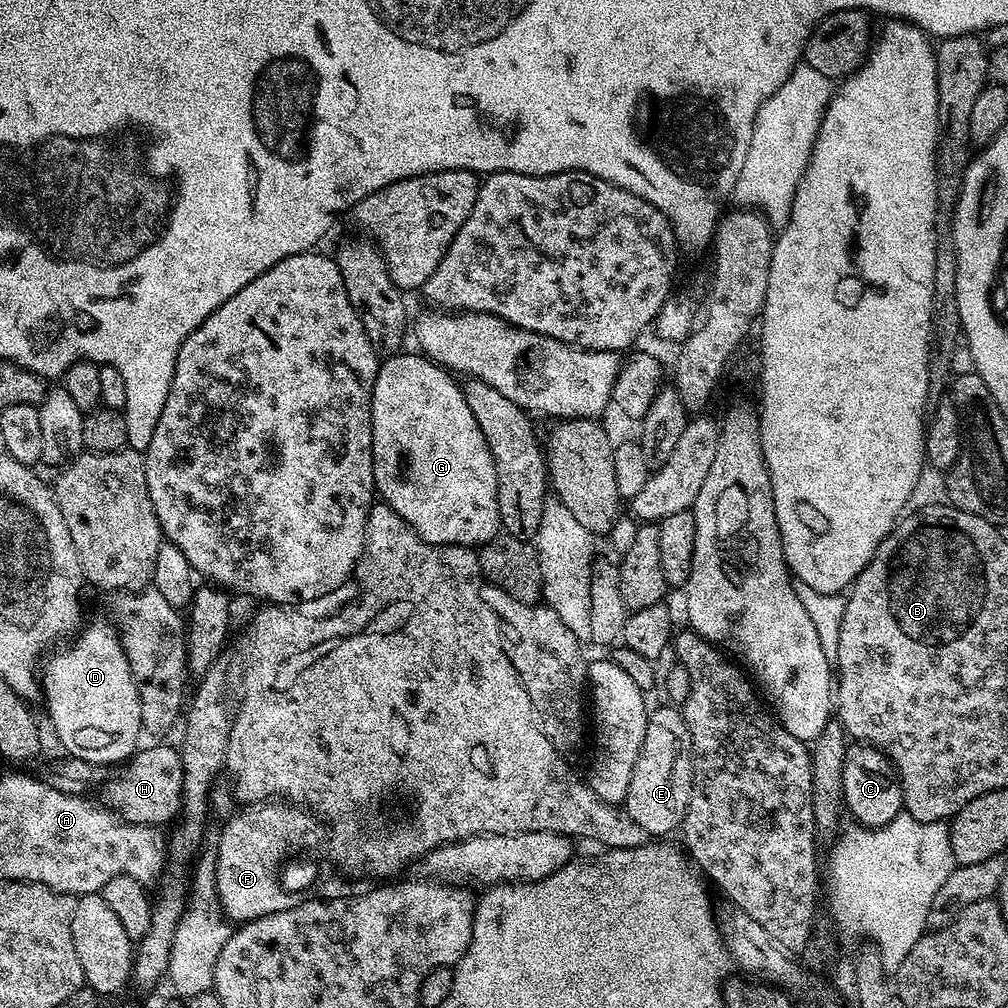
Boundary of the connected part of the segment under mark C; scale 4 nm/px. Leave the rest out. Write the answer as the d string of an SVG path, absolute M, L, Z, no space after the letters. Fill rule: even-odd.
M852 742L847 745L844 777L841 782L843 807L852 811L857 825L865 828L881 828L895 816L901 815L904 795L892 761L880 751L879 747L867 742Z

